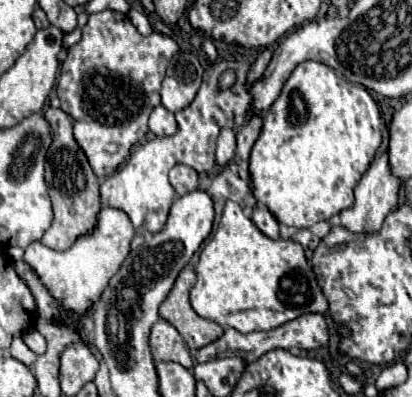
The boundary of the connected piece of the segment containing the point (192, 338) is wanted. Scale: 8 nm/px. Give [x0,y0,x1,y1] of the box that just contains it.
[159,264,223,350]

